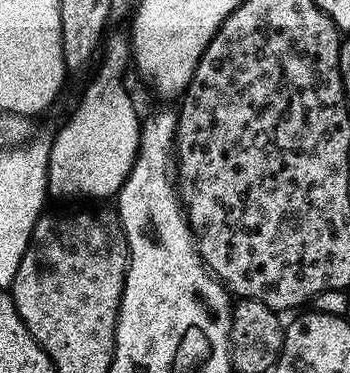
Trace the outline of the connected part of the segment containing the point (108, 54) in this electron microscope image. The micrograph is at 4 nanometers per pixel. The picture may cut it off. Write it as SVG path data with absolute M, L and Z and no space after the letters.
M126 34L111 37L104 42L101 66L86 87L77 110L51 137L48 192L52 196L116 198L137 158L143 121L140 116L137 118L133 97L125 90L124 81L125 72L131 69L131 41Z

